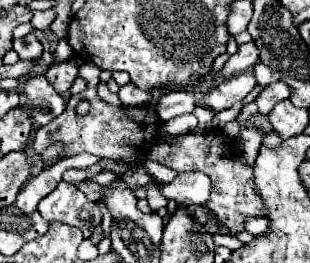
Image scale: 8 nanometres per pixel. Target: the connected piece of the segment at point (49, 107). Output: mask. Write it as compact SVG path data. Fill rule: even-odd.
M44 74L26 80L24 94L26 94L26 104L34 112L34 122L38 126L48 124L66 110L64 98L48 84Z

